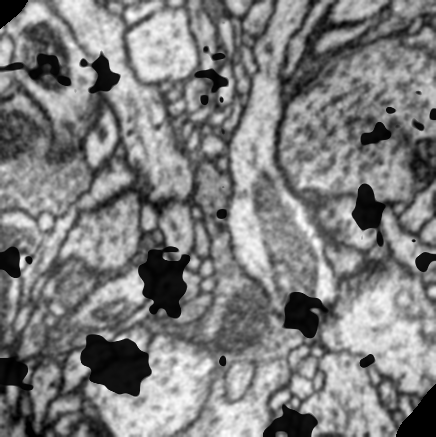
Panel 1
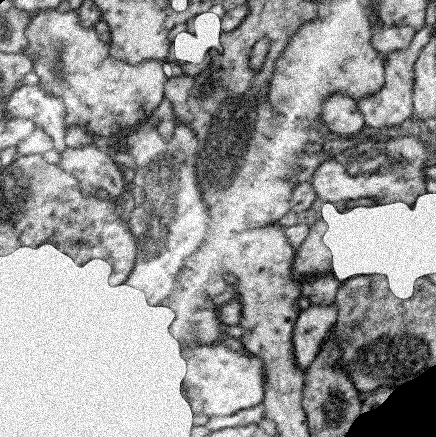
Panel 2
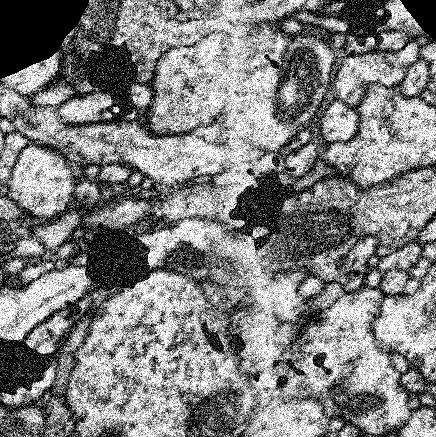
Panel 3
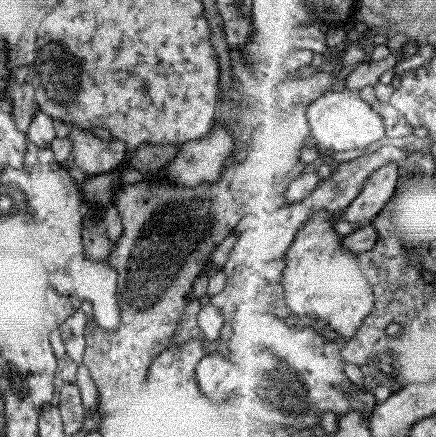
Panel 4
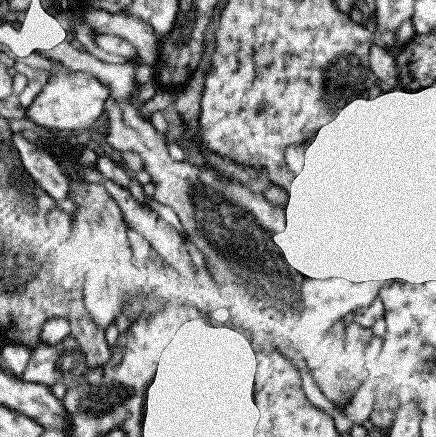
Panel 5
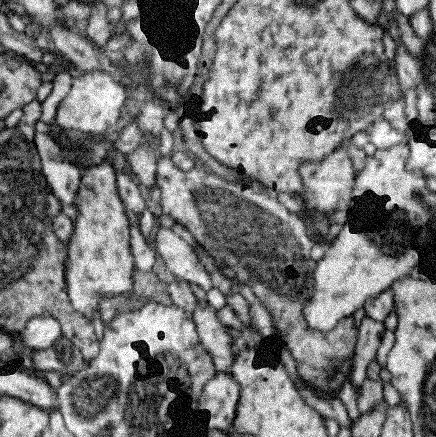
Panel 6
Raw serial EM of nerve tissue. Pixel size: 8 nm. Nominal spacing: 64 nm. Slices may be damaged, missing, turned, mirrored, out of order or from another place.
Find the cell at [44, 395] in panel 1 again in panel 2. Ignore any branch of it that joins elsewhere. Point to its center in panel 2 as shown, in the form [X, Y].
[426, 99]

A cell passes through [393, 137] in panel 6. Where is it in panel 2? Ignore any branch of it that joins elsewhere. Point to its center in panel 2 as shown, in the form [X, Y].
[39, 141]

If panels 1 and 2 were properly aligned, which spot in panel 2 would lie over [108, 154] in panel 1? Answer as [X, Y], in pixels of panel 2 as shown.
[315, 302]

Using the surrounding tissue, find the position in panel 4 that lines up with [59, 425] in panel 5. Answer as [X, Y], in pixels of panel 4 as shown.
[390, 424]

